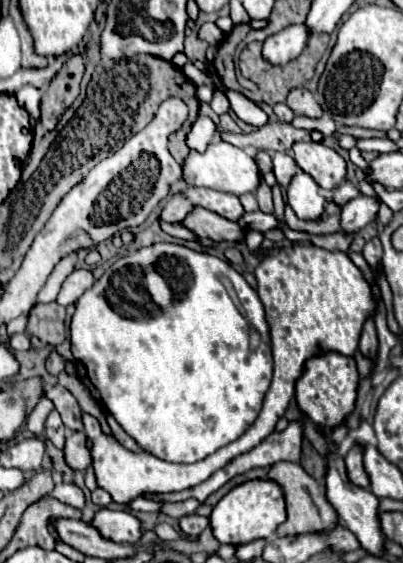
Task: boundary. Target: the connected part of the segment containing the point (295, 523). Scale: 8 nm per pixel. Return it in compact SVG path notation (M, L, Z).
M277 462L275 466L269 468L265 480L267 478L281 486L285 502L287 502L287 520L279 526L277 530L279 536L295 536L295 534L307 534L307 532L317 532L317 530L329 530L331 526L337 524L335 508L325 498L325 484L311 478L299 464Z

